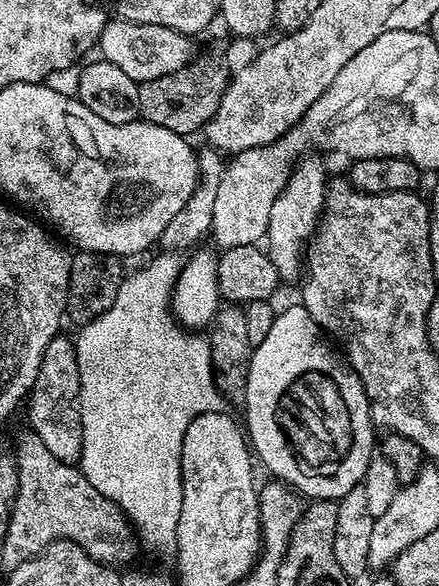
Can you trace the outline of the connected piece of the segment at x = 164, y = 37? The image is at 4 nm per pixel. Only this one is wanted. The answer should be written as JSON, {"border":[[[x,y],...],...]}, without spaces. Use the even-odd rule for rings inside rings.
{"border":[[[112,20],[104,27],[98,50],[99,53],[104,53],[101,54],[103,61],[122,68],[122,72],[126,72],[126,76],[130,76],[139,84],[161,78],[170,72],[178,72],[178,68],[193,61],[192,42],[193,39],[189,35],[179,34],[170,28]]]}

